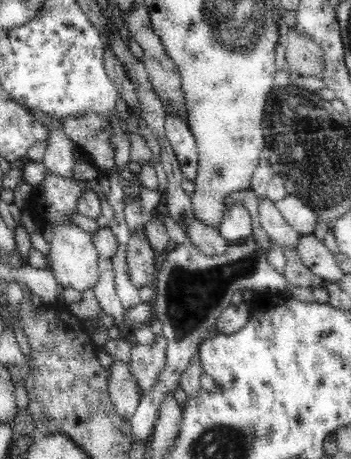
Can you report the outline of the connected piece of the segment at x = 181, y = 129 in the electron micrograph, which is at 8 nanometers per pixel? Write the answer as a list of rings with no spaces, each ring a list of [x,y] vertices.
[[[166,103],[164,104],[165,110],[167,110],[166,137],[178,158],[185,179],[195,181],[198,173],[199,153],[192,130],[190,130],[189,125],[182,122],[182,117],[172,115],[170,108],[166,107]]]

